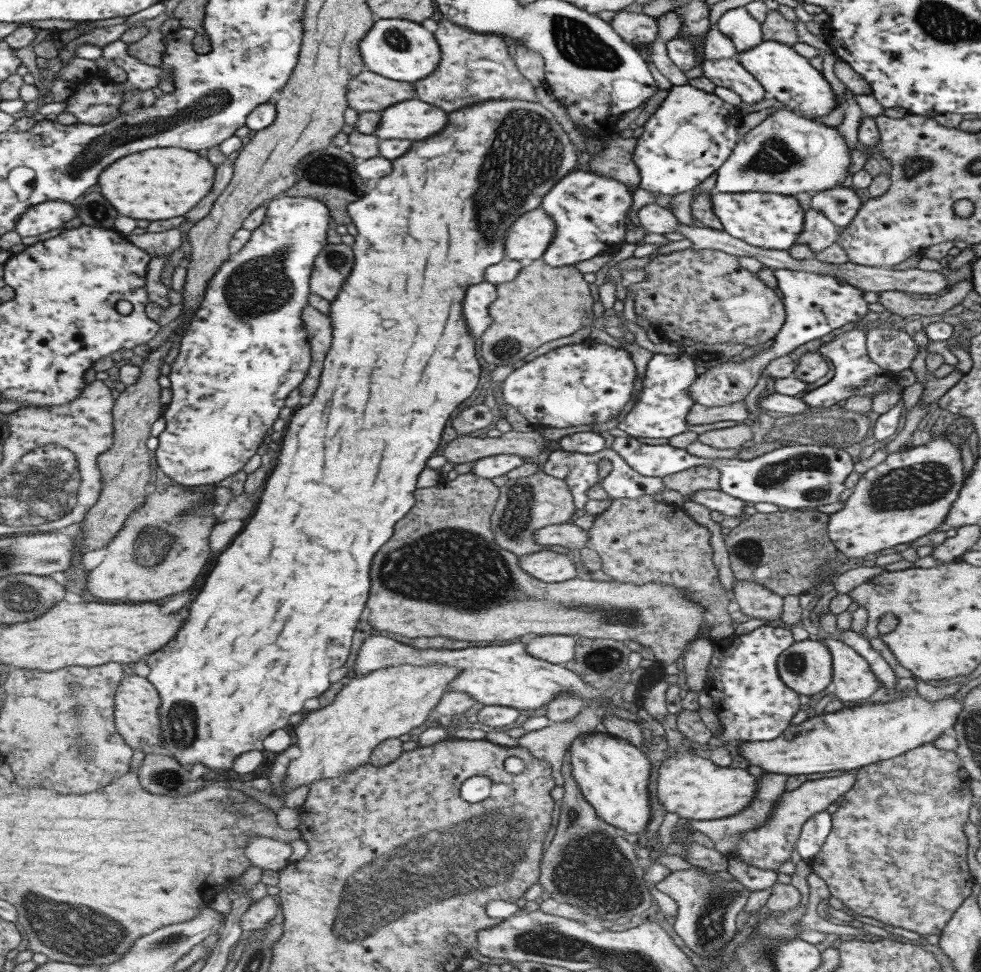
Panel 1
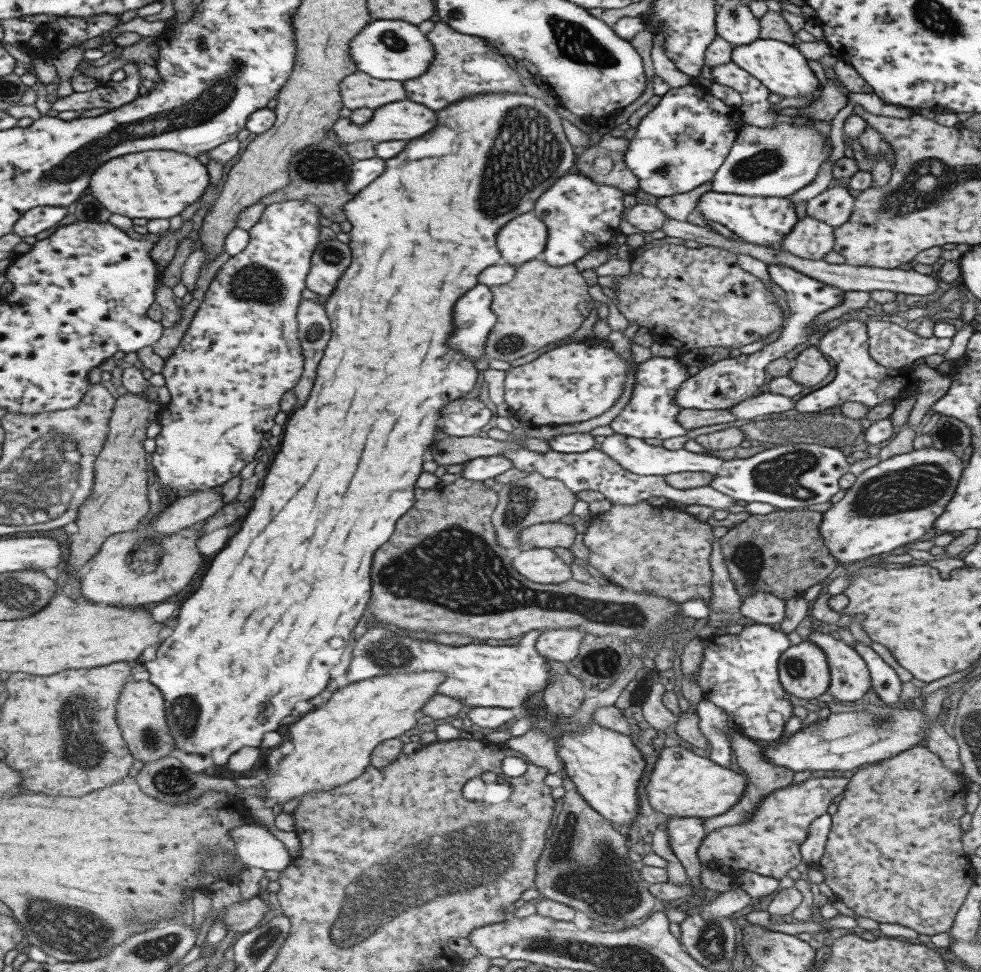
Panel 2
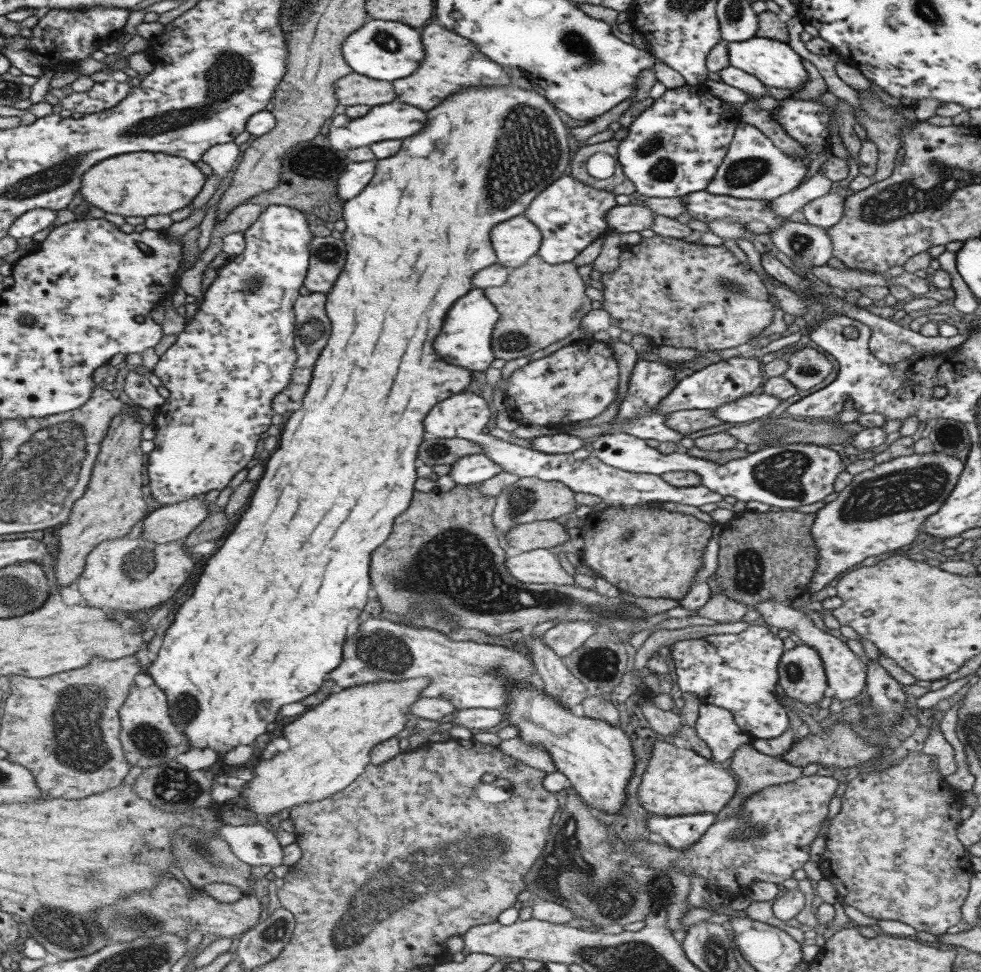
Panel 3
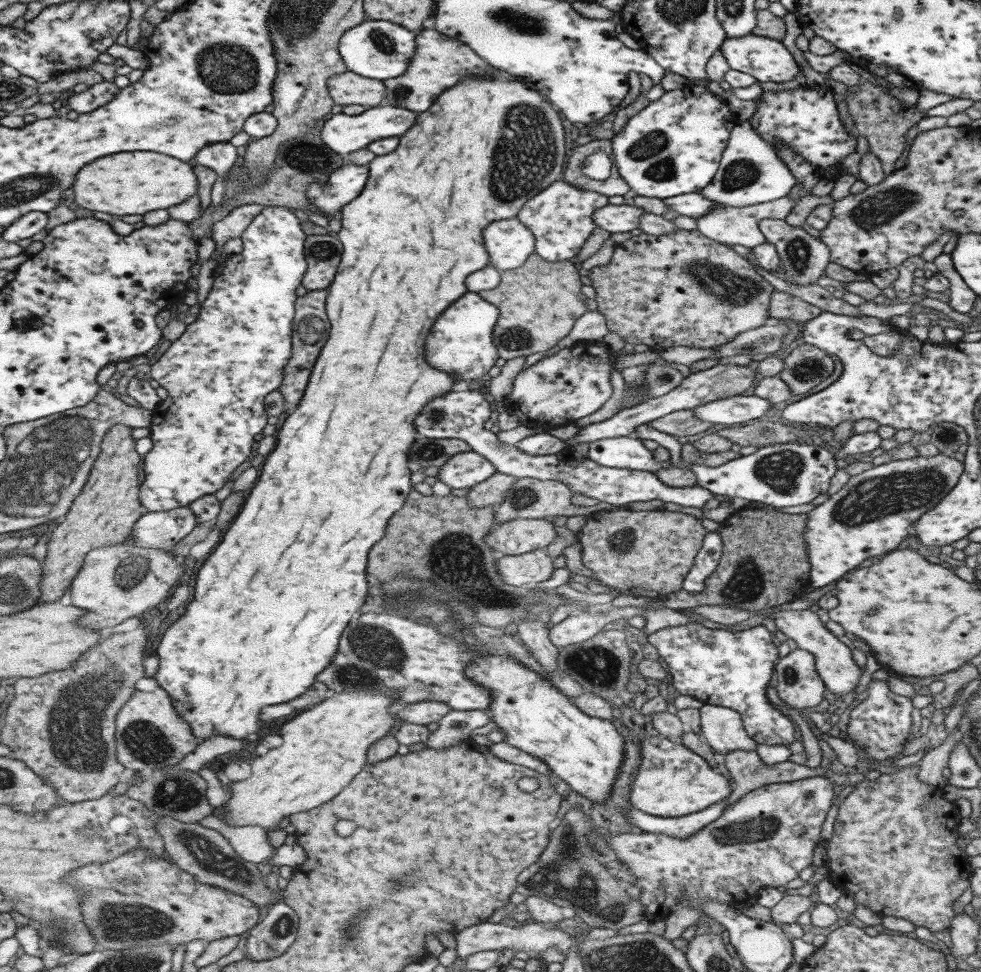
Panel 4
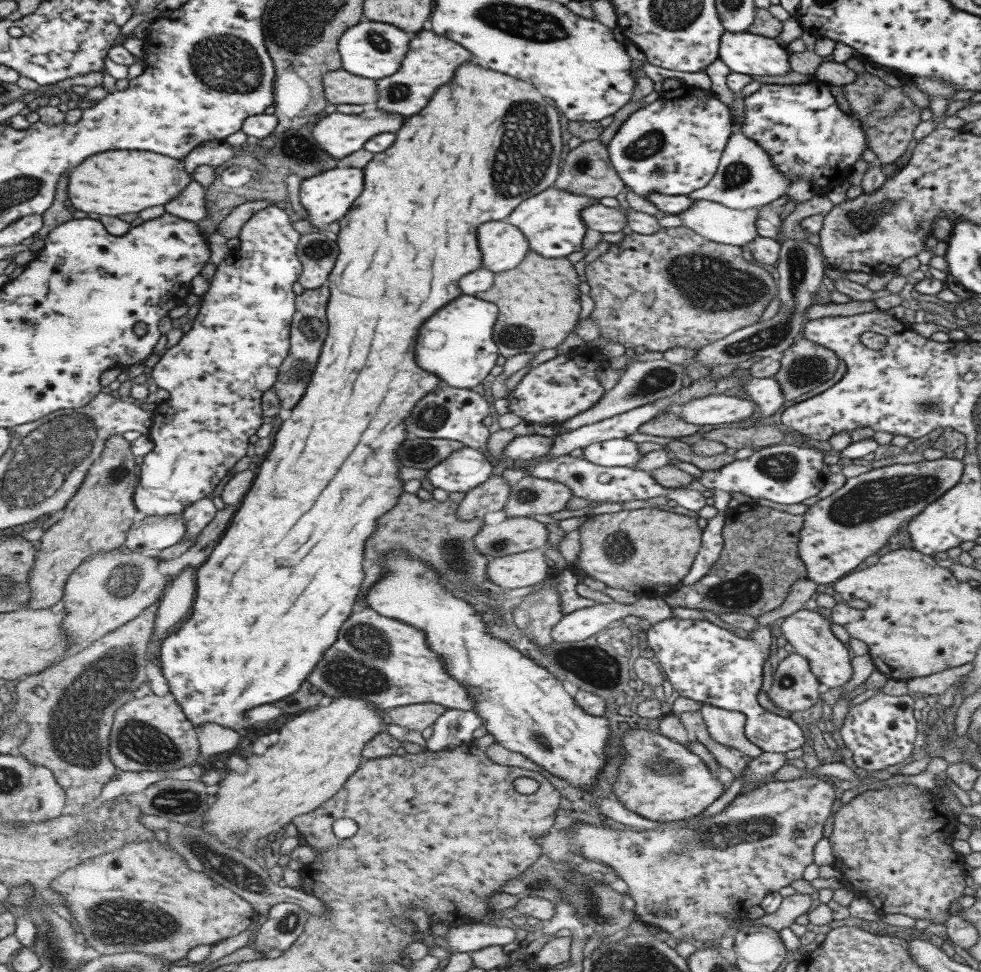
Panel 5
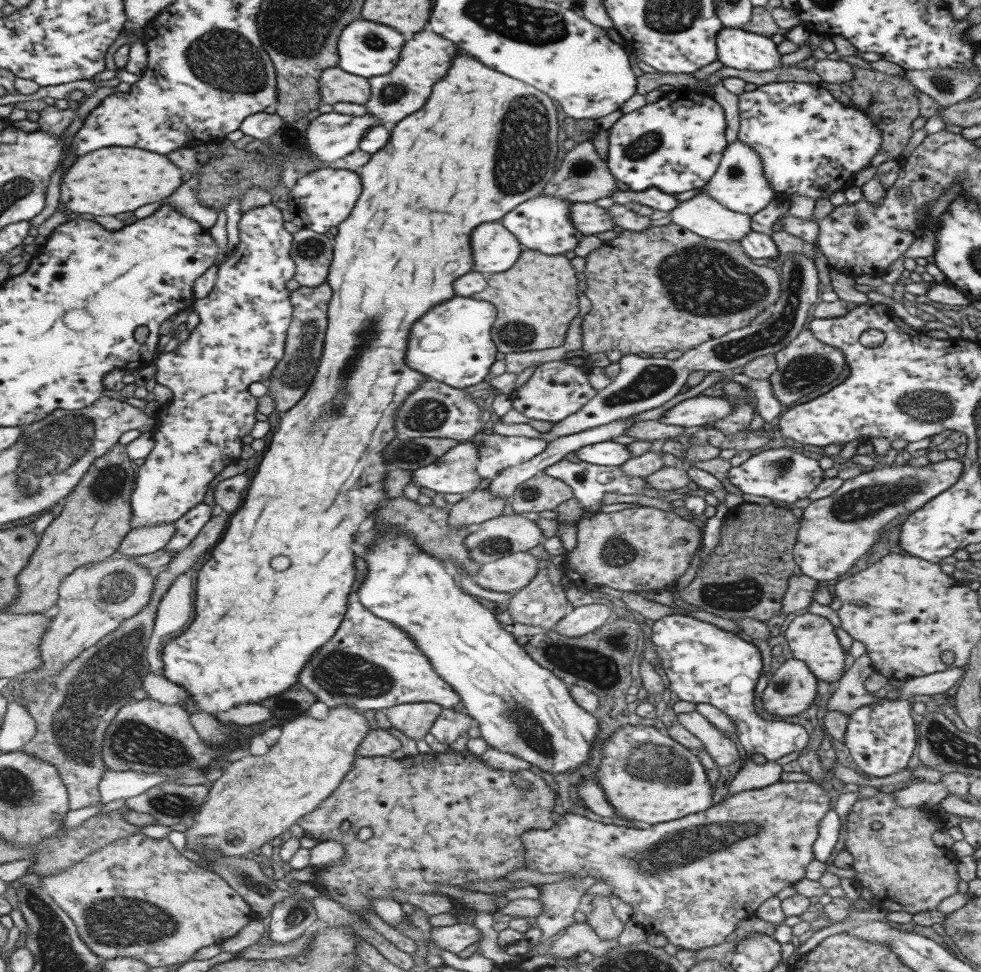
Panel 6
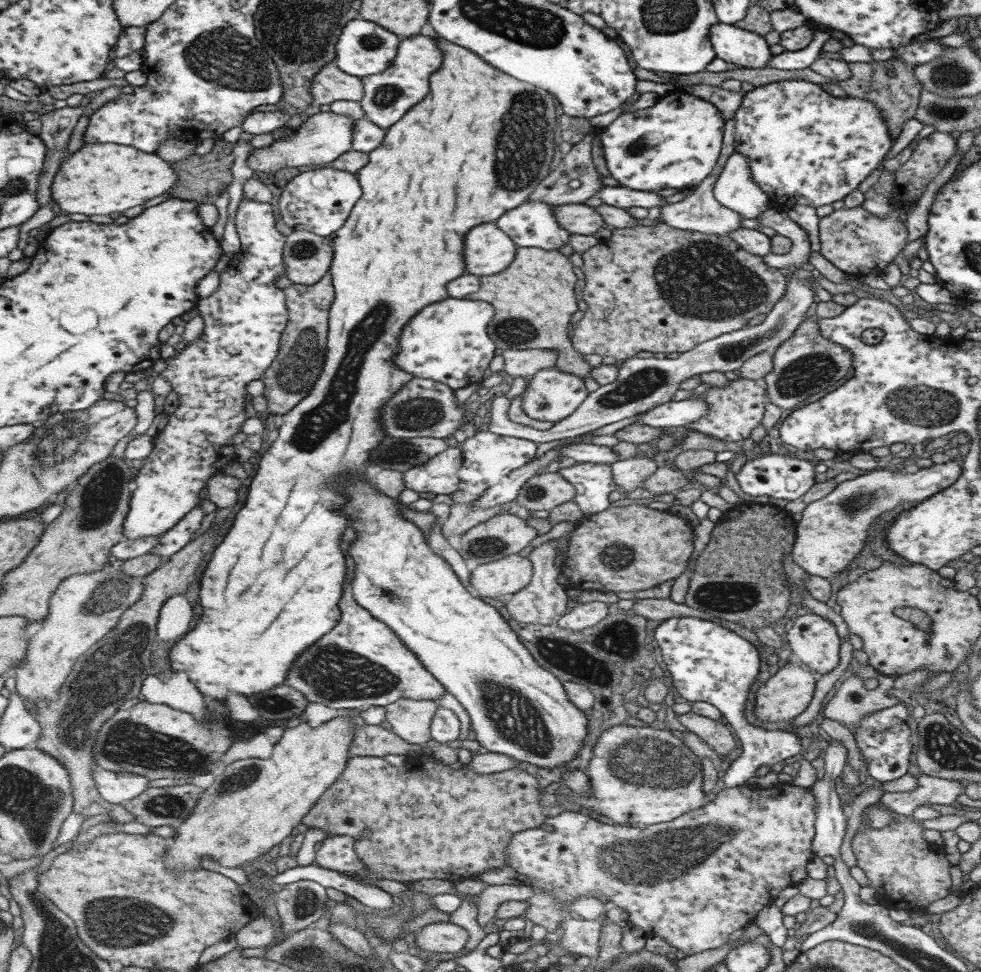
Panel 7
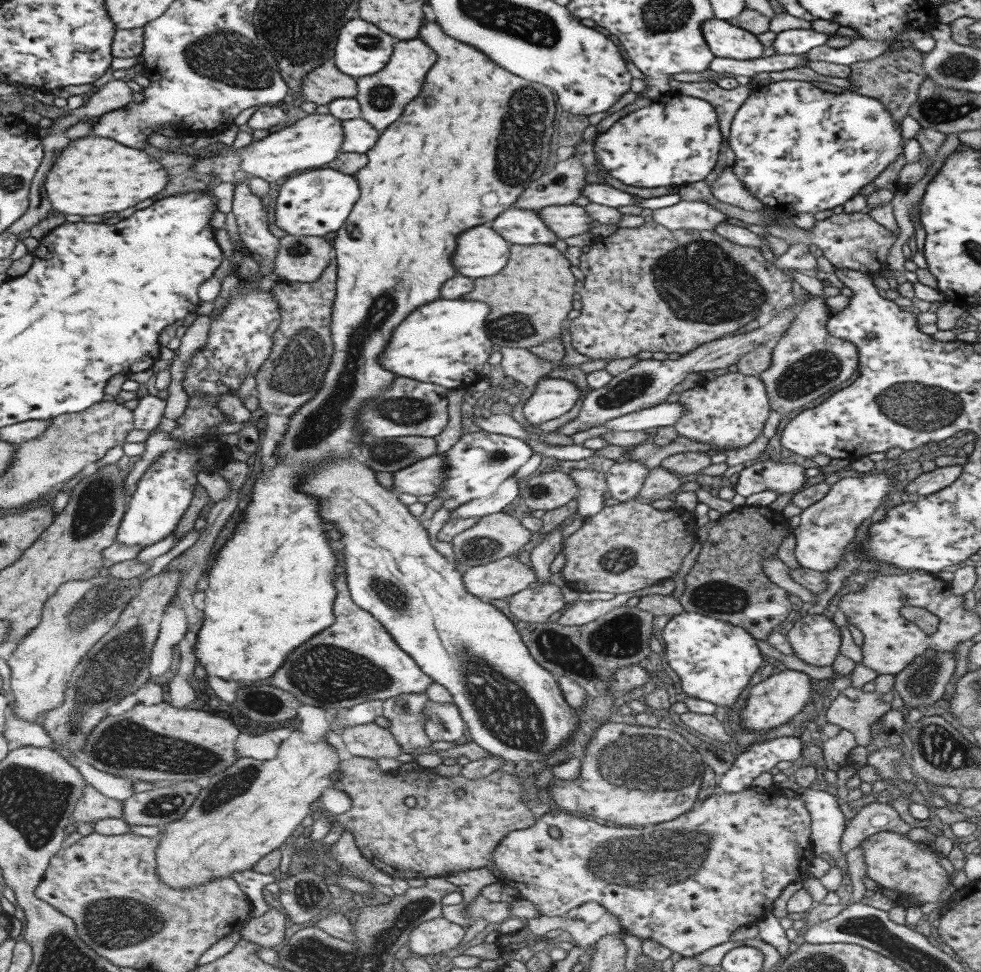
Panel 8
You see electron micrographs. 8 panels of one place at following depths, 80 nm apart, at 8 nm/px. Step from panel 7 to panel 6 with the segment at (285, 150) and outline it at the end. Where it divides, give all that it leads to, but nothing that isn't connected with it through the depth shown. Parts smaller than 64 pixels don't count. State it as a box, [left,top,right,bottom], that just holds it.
[304,112,381,164]

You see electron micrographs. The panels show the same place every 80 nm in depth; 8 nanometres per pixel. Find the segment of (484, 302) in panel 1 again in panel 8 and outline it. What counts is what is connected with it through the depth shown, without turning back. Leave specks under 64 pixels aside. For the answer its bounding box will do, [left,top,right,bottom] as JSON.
[378,300,492,389]

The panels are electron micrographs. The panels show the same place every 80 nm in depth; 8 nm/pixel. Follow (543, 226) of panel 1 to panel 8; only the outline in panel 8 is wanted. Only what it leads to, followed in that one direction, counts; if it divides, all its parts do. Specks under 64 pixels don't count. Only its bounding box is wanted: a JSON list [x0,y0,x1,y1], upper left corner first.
[451,224,510,279]

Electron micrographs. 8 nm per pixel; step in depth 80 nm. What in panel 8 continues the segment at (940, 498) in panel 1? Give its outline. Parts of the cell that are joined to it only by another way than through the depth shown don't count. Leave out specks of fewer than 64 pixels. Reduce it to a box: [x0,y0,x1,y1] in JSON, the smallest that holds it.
[792,465,961,573]

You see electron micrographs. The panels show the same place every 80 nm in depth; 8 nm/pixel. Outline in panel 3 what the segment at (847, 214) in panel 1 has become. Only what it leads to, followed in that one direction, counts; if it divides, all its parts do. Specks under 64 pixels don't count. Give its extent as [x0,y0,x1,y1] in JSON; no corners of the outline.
[802,193,844,229]

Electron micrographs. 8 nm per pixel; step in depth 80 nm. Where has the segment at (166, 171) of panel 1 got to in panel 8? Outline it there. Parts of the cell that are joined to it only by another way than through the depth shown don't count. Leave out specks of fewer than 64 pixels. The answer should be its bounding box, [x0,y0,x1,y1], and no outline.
[47,134,167,216]

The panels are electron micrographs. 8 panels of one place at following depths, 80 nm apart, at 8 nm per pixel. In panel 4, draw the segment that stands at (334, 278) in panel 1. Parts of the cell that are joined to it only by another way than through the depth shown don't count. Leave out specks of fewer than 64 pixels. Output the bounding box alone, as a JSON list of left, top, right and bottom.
[301,235,341,291]

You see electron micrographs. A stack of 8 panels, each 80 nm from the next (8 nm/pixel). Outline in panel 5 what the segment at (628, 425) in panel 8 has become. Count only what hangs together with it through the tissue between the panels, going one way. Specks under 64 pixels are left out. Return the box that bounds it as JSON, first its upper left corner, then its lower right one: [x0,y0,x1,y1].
[675,394,755,424]

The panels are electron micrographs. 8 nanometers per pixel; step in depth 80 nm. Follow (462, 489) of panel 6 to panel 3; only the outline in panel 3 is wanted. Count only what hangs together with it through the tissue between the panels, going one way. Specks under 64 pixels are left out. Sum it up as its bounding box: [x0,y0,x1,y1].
[447,454,501,484]

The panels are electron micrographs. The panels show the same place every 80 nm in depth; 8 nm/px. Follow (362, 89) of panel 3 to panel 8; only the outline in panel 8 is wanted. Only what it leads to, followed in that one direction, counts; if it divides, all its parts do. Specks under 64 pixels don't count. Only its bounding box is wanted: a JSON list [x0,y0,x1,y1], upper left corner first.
[301,59,357,105]

